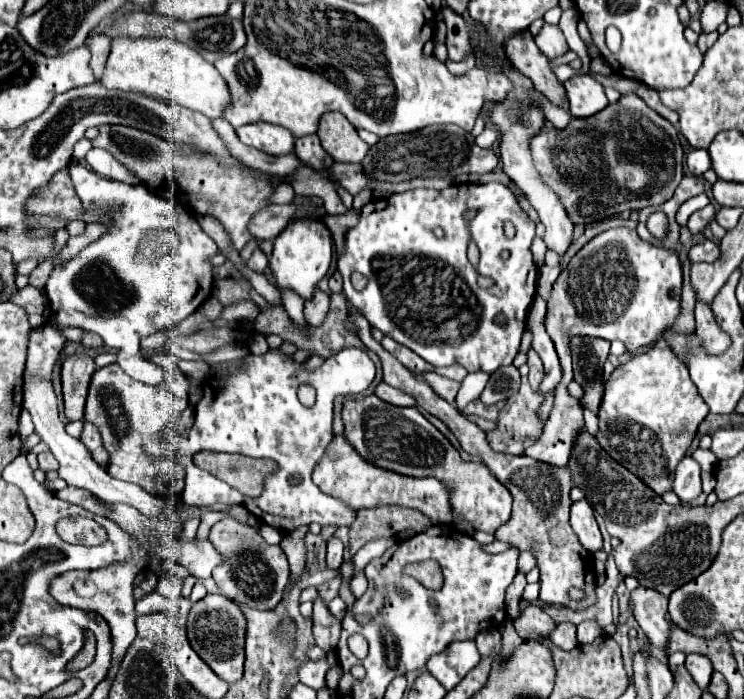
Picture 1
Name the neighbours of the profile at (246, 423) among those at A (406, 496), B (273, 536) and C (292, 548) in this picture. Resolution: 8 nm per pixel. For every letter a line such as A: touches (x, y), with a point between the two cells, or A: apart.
A: touches (321, 489)
B: touches (272, 527)
C: touches (295, 530)

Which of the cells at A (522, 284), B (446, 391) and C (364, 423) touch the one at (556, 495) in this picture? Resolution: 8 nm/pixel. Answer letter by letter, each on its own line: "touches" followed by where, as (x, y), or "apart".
A: touches (362, 314)
B: touches (434, 391)
C: touches (505, 487)

